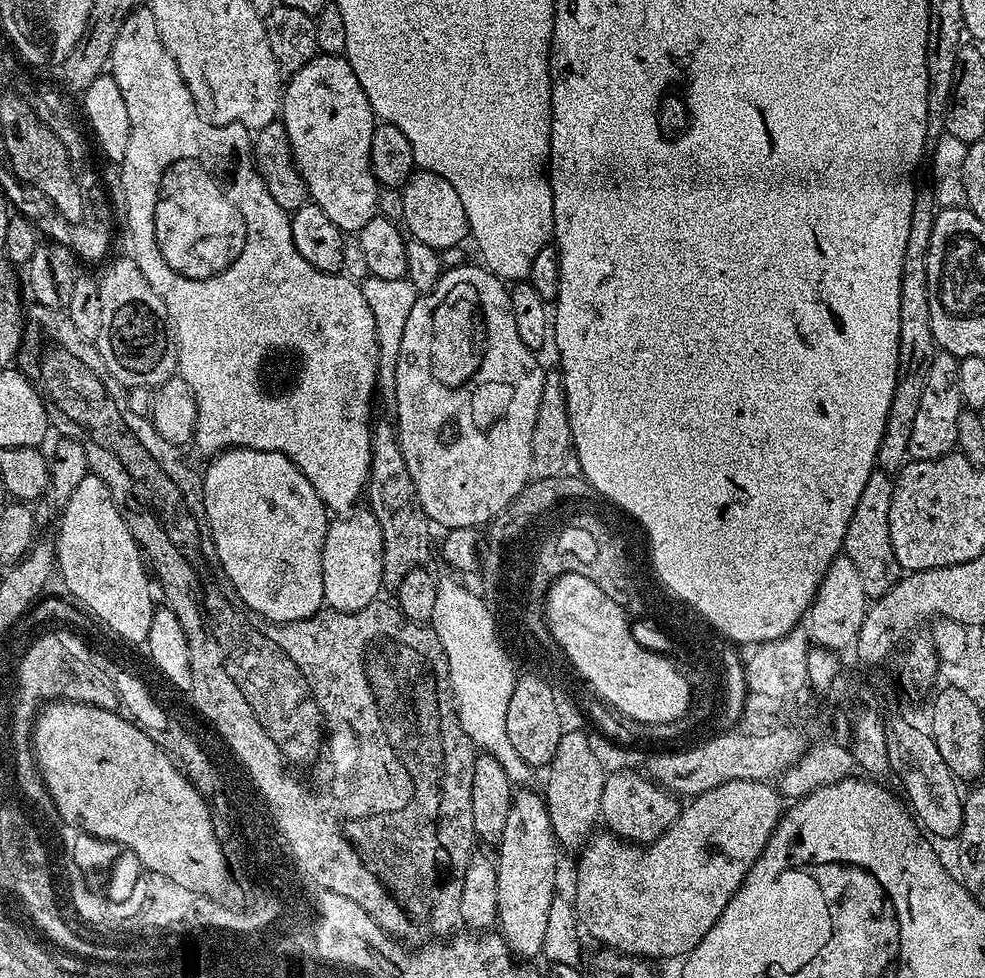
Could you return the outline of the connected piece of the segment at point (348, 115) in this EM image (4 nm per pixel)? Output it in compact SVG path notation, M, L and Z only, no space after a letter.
M317 54L309 64L302 66L302 70L294 73L282 88L282 123L290 138L292 156L308 187L311 203L317 204L322 214L326 214L326 218L330 218L341 232L359 234L362 226L378 215L376 199L380 188L370 162L372 131L376 129L378 120L358 78L354 78L348 59L343 55Z

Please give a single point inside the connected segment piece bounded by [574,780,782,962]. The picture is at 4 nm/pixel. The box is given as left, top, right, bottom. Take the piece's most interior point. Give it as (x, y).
(658, 901)

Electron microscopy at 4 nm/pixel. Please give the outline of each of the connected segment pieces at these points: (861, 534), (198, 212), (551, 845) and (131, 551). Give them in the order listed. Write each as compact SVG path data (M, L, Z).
M873 470L846 526L842 552L850 558L850 562L854 562L862 581L862 590L870 598L885 596L900 581L902 575L901 566L894 554L894 546L890 542L890 506L893 487L894 480L889 473Z
M151 7L135 8L122 22L122 30L118 30L118 38L114 38L110 75L114 82L118 82L118 90L122 90L122 98L126 102L126 114L130 114L130 142L123 160L118 164L126 196L128 236L132 239L130 252L146 281L165 303L168 322L175 333L178 375L184 379L196 399L194 445L198 451L207 454L222 452L225 448L253 448L282 454L294 462L310 486L314 486L329 513L347 514L353 511L357 507L356 499L365 495L368 483L374 424L372 400L374 402L377 395L376 367L379 364L374 315L363 297L361 285L349 280L347 275L318 270L310 266L302 254L298 254L289 213L284 212L274 198L270 198L270 190L266 190L262 178L256 173L256 165L252 163L253 137L250 130L241 124L211 124L200 115L174 58L170 58L158 34L158 22L154 22Z
M520 790L513 795L498 843L500 853L494 856L498 874L498 931L509 950L520 958L539 957L543 953L546 918L550 914L552 899L558 895L556 863L561 856L545 797L539 791L524 791L528 790Z
M91 474L82 478L82 482L78 482L78 487L74 489L74 494L70 494L68 501L63 504L61 512L64 513L60 516L60 529L57 530L56 536L54 535L54 543L58 576L64 579L64 584L68 587L67 595L73 601L81 600L108 627L107 631L118 636L121 641L132 646L143 645L150 634L150 622L154 611L153 585L150 583L150 572L140 546L126 526L124 515L120 513L120 508L114 502L106 482Z

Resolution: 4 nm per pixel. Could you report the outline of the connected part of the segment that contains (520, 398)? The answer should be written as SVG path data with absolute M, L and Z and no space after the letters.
M460 264L457 268L445 267L430 291L417 295L401 340L401 352L397 356L397 400L394 407L396 420L394 427L400 442L400 449L406 458L410 478L414 478L414 490L422 510L433 525L441 524L441 529L476 528L496 519L497 508L505 500L513 500L533 479L530 458L530 438L534 430L534 418L538 418L538 402L542 402L542 386L546 368L540 365L535 351L522 342L518 326L514 326L514 314L508 297L509 289L505 281L499 280L493 272L476 264Z

